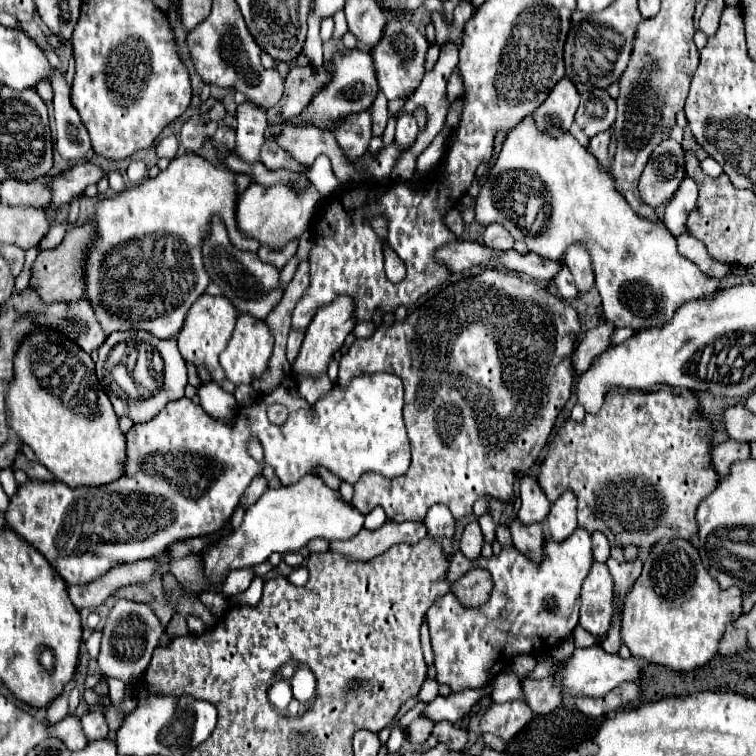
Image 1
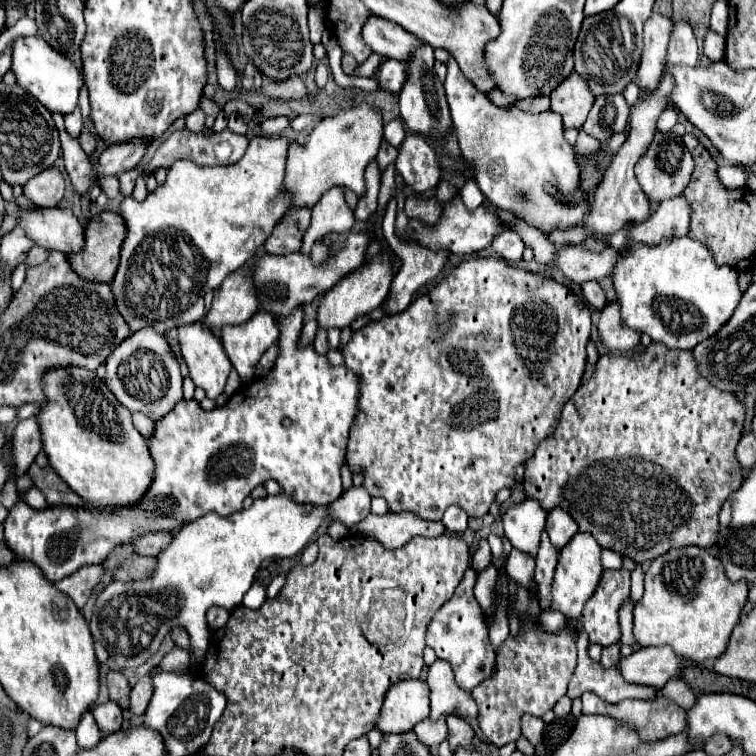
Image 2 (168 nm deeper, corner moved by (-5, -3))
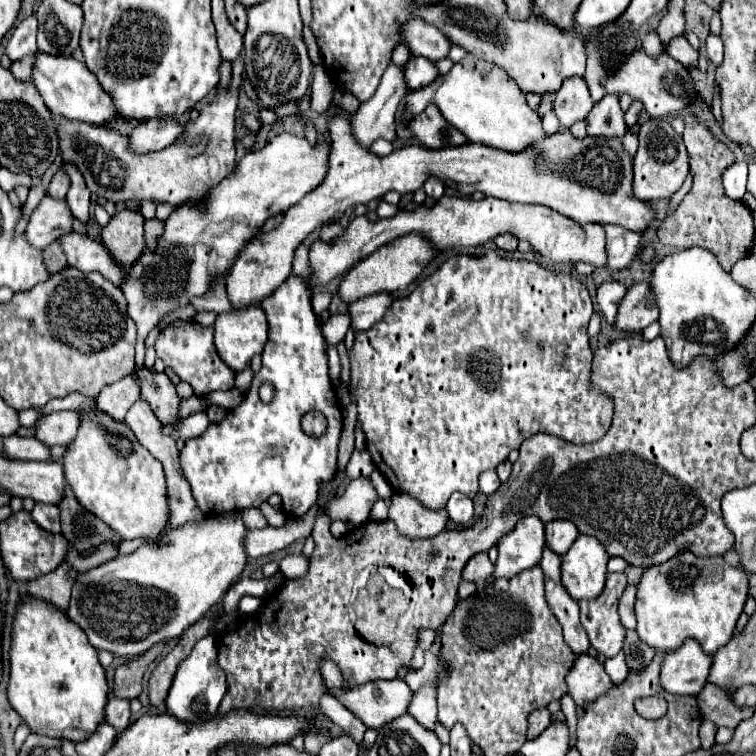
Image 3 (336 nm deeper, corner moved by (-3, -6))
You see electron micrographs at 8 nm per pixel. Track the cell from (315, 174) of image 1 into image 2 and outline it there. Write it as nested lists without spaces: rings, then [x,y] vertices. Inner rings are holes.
[[[291,209],[275,225],[273,233],[263,243],[263,249],[269,255],[289,255],[301,249],[301,239],[309,227],[309,209]]]

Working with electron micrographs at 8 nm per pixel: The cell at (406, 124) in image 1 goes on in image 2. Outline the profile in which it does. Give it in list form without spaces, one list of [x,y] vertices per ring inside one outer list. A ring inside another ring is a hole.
[[[419,135],[405,137],[395,167],[403,181],[417,193],[427,193],[439,183],[439,161],[435,151]]]

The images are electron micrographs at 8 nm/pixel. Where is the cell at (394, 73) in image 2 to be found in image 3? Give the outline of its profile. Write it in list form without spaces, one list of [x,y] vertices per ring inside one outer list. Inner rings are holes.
[[[411,58],[403,68],[405,68],[405,82],[409,84],[409,90],[425,88],[439,74],[435,64],[425,58]]]

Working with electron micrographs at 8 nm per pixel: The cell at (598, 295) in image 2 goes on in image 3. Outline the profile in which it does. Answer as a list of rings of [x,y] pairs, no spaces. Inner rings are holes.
[[[603,282],[597,288],[597,304],[599,304],[603,318],[609,324],[613,324],[615,314],[617,314],[617,304],[625,296],[625,292],[627,292],[627,288],[621,282]]]

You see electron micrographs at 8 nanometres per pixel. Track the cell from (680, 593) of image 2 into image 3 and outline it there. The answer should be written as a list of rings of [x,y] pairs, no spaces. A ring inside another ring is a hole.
[[[685,550],[675,558],[667,560],[665,564],[647,568],[645,574],[641,576],[641,582],[637,586],[637,602],[635,602],[637,634],[641,642],[645,642],[657,652],[677,650],[677,644],[683,644],[683,640],[693,638],[701,644],[705,654],[713,656],[715,650],[727,644],[727,640],[733,636],[733,630],[739,614],[743,612],[745,600],[747,600],[747,574],[741,568],[729,566],[723,560],[723,556],[699,558],[693,552]]]

